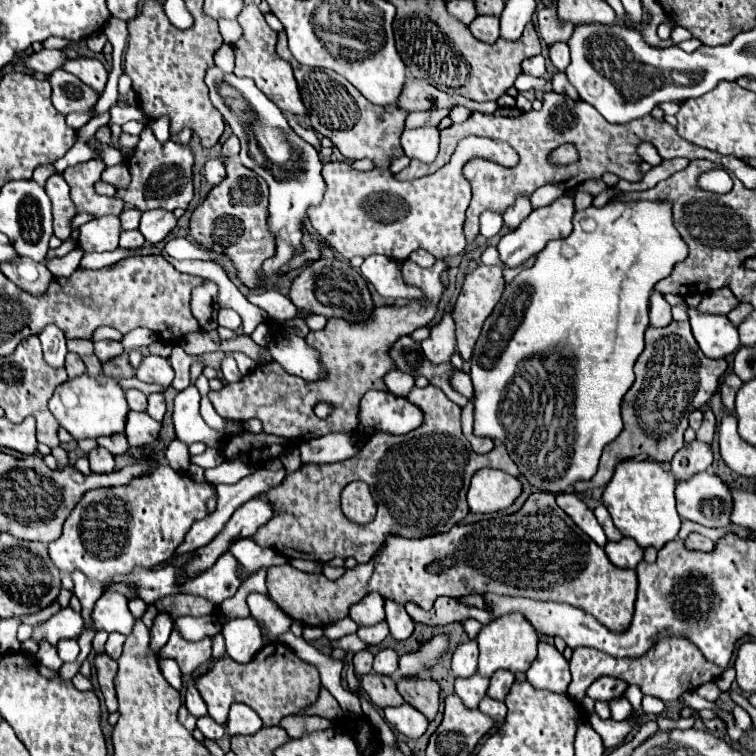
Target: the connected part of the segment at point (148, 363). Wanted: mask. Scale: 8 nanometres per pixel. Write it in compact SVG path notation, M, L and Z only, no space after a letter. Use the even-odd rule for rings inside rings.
M146 356L136 372L136 378L142 382L156 382L162 386L170 386L174 378L174 370L166 358Z

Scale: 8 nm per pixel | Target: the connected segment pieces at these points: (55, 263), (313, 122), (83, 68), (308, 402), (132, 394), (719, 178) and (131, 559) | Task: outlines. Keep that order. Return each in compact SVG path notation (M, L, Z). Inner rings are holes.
M74 248L70 254L66 254L62 258L54 256L54 258L44 260L44 264L52 272L52 276L70 276L78 268L82 256L84 256L84 252L80 252L78 248Z
M278 32L278 56L288 60L294 68L294 76L300 88L302 102L306 106L306 114L310 120L310 128L320 132L322 136L330 138L332 144L344 154L344 158L360 160L370 158L376 162L378 168L388 168L388 162L392 156L402 156L400 146L400 134L404 130L404 120L408 116L406 110L400 110L400 106L376 106L368 102L346 78L328 72L318 70L310 66L302 66L296 62L296 58L288 50L288 42L284 32Z
M78 56L74 60L66 60L62 70L78 76L84 84L92 86L96 92L102 92L108 80L108 72L102 66L100 60L96 58L86 58L86 56Z
M412 260L402 264L404 280L412 286L418 286L426 294L426 302L410 302L408 306L384 306L372 312L368 322L344 322L342 318L328 320L324 330L310 332L306 342L320 352L320 360L328 370L328 376L318 382L304 382L302 378L286 374L277 362L260 364L254 372L246 374L240 382L228 384L218 392L208 392L208 398L214 410L224 418L250 420L260 418L266 434L276 434L282 438L302 438L312 440L330 432L348 432L358 426L360 400L368 390L388 390L384 376L394 370L392 358L388 358L390 348L396 338L410 336L416 328L428 326L436 316L436 306L444 292L440 274L446 264L440 260L430 268L420 268ZM326 402L332 406L328 418L318 420L314 406Z
M126 390L126 400L128 400L130 410L136 410L136 412L144 412L148 406L146 394L142 394L140 390Z
M712 170L712 172L706 172L700 176L700 186L704 190L710 190L710 192L718 192L718 194L724 194L732 188L732 180L726 172L722 170Z
M158 464L150 474L134 478L128 486L90 490L64 522L62 536L50 542L50 558L62 572L80 570L88 578L96 580L110 580L118 574L128 574L136 566L154 568L172 558L194 522L206 518L206 500L210 496L214 496L214 488L210 484L198 484L188 478L188 474L180 476L168 464Z

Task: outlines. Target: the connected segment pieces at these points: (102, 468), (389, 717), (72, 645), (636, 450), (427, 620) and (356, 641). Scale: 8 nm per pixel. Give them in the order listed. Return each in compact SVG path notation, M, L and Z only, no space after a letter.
M96 446L94 450L88 452L88 460L90 460L90 468L92 472L98 472L98 474L108 474L114 470L114 456L102 448L102 446Z
M402 704L396 708L386 708L384 718L394 730L404 734L406 738L420 738L430 724L430 720L424 718L424 714L420 714L418 710L414 710L408 704Z
M68 640L68 642L60 642L58 644L58 654L60 654L60 658L64 662L74 662L78 652L80 652L80 648L78 648L76 640Z
M672 322L666 328L646 330L646 348L636 360L636 382L622 400L624 430L620 436L604 448L600 468L588 482L576 482L576 490L592 490L606 486L614 474L618 462L648 454L660 464L668 464L672 456L684 446L684 430L688 428L688 414L708 404L718 390L720 378L728 370L726 358L706 358L690 332L688 322Z
M440 596L436 598L432 610L422 610L420 606L416 606L414 602L406 604L406 612L410 614L410 618L414 622L420 624L428 624L428 626L438 626L438 624L450 624L450 622L458 622L458 620L466 620L466 618L474 618L480 624L488 624L492 620L492 616L486 610L480 608L472 608L466 606L462 602L458 602L456 598L448 598L448 596Z
M348 634L348 636L344 636L344 638L340 638L340 640L336 640L336 642L332 642L332 646L340 646L342 650L352 650L352 652L360 652L360 650L364 650L364 648L368 648L370 644L366 644L366 642L362 642L356 634Z

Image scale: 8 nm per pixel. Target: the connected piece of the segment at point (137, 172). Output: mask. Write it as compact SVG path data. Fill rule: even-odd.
M146 126L140 134L140 142L134 148L134 154L128 158L128 170L130 170L130 186L116 188L106 182L96 182L96 192L104 196L116 196L124 200L126 204L146 212L152 208L164 208L164 210L186 210L190 200L194 198L192 188L192 166L194 166L194 154L188 144L178 144L172 140L166 140L164 144L156 140L150 126Z

